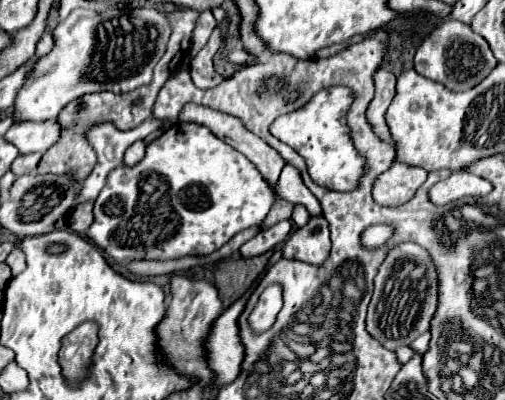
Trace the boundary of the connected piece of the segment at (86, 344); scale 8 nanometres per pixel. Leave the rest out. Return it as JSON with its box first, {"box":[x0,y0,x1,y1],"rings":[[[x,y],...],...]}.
{"box":[59,322,97,384],"rings":[[[85,322],[77,330],[69,332],[63,340],[59,362],[63,366],[63,376],[69,378],[71,384],[79,382],[89,368],[91,354],[97,346],[97,324]]]}

